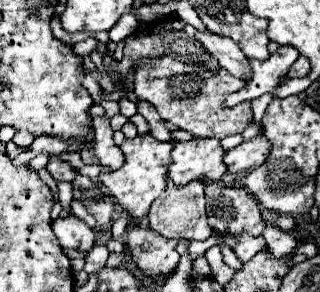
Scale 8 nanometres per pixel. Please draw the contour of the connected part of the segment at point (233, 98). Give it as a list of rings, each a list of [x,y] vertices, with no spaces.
[[[279,46],[279,50],[273,52],[267,60],[249,59],[253,76],[245,88],[227,96],[227,106],[235,106],[239,102],[253,100],[265,92],[271,92],[277,86],[279,78],[289,72],[291,64],[297,58],[299,58],[299,50],[295,50],[295,46]]]

